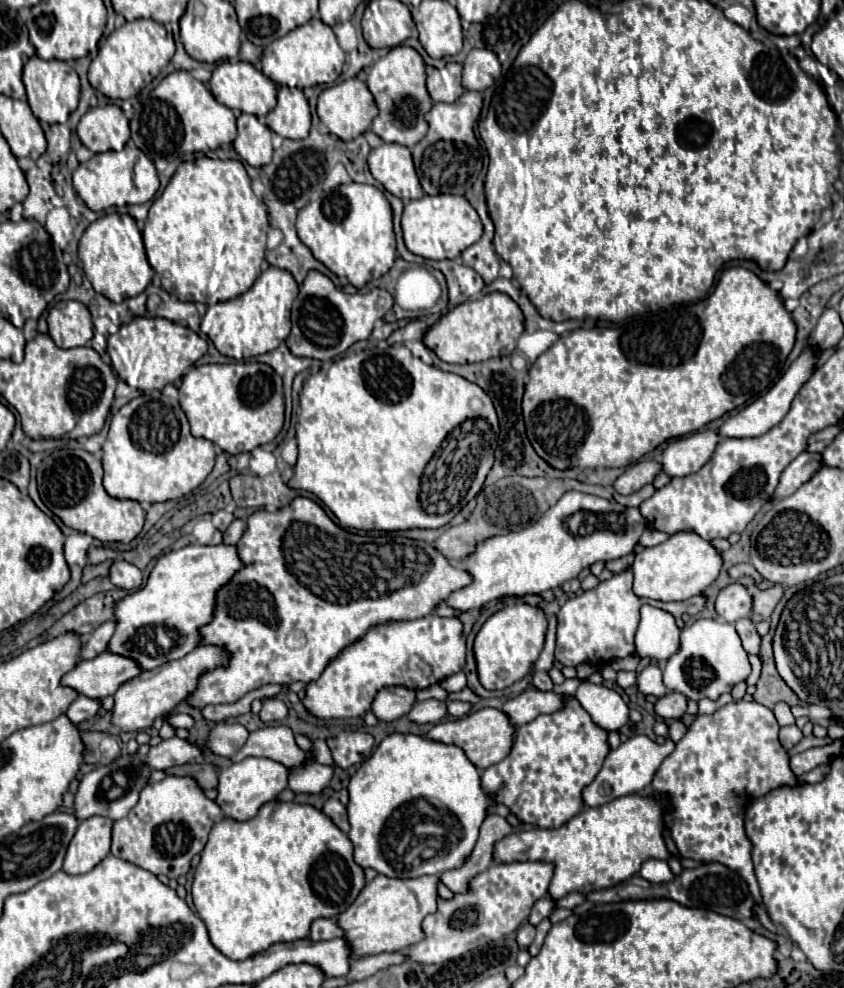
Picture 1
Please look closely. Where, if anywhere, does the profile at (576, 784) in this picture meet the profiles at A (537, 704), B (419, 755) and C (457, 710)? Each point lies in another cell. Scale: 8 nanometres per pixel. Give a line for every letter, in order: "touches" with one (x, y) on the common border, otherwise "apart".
A: touches (545, 713)
B: touches (485, 789)
C: apart

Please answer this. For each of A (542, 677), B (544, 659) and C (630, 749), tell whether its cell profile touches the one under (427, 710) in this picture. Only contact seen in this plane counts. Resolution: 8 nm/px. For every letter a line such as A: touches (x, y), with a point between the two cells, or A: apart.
A: apart
B: apart
C: apart

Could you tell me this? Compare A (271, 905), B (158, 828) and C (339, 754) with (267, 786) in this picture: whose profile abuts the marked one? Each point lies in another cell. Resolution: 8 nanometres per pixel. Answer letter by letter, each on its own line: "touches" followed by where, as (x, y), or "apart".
A: touches (250, 817)
B: touches (219, 805)
C: apart

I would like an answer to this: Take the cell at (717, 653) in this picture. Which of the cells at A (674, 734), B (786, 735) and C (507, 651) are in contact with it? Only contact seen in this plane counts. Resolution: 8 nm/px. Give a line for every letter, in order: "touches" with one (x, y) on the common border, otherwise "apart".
A: apart
B: apart
C: apart

